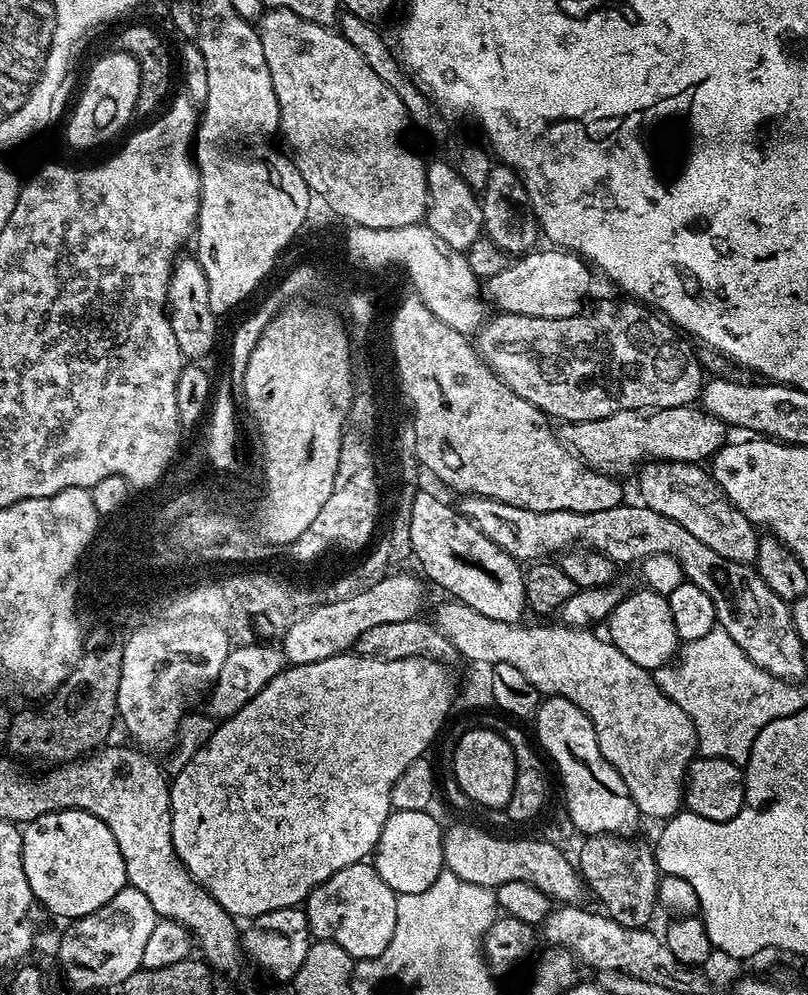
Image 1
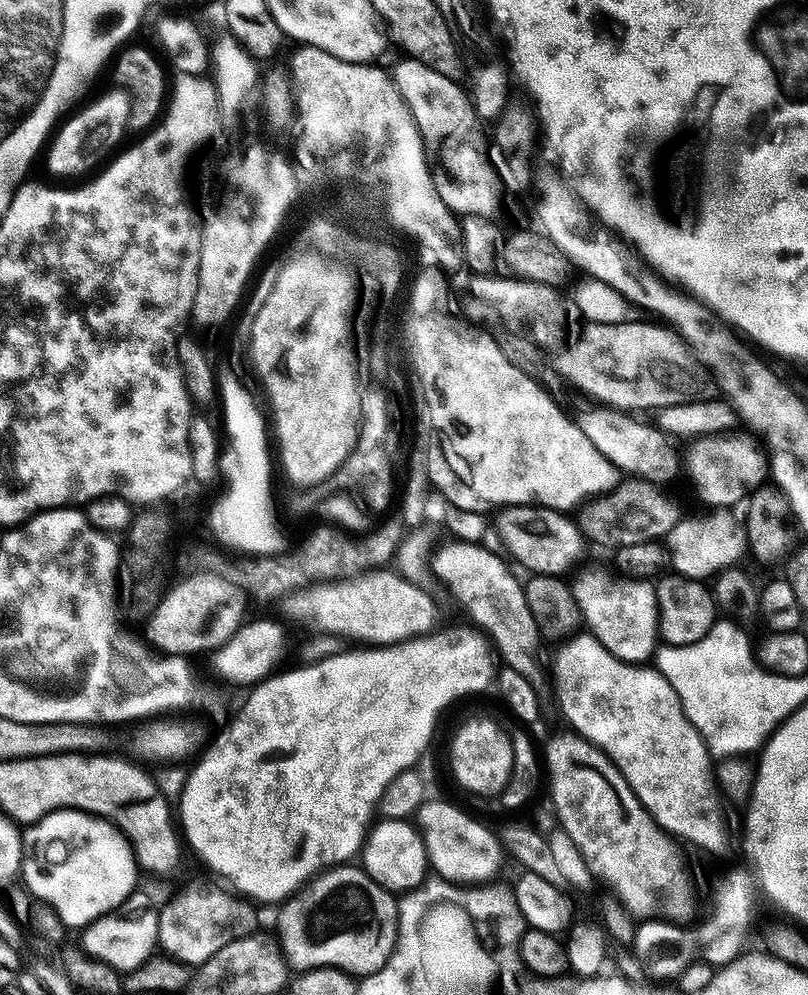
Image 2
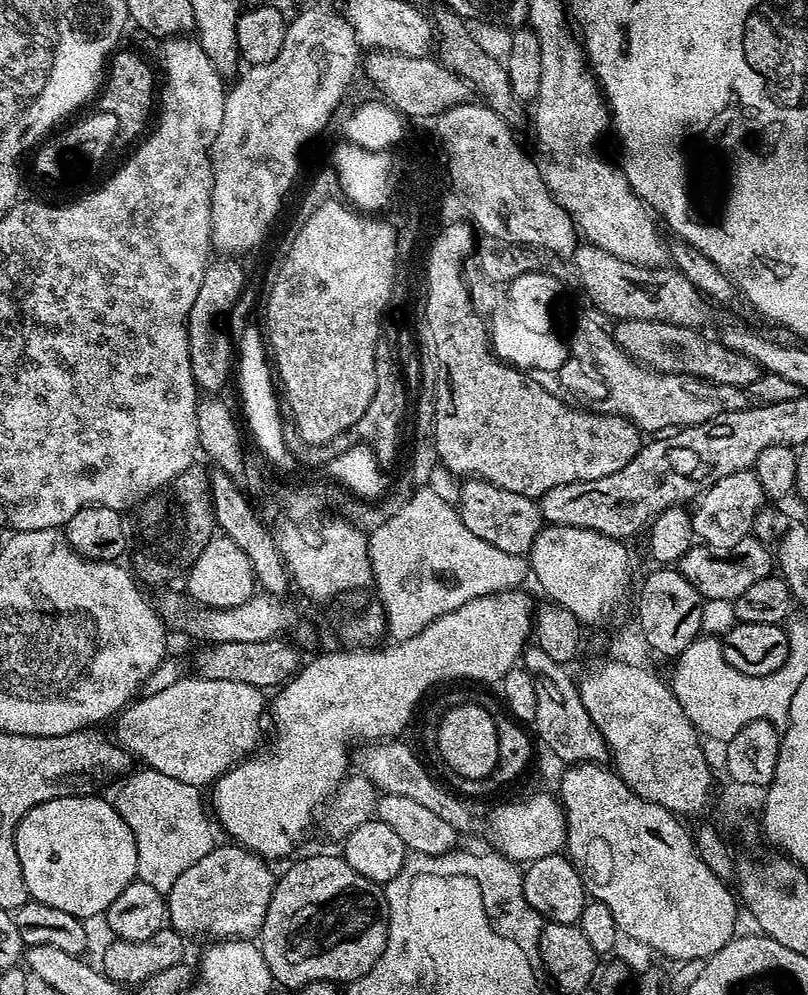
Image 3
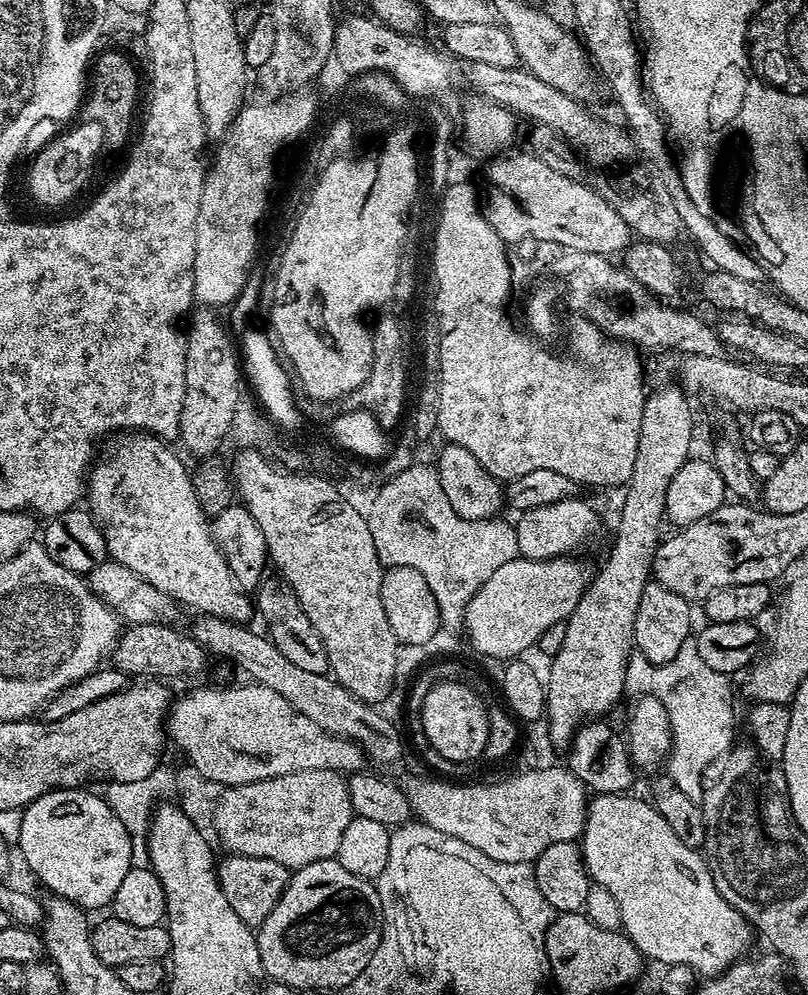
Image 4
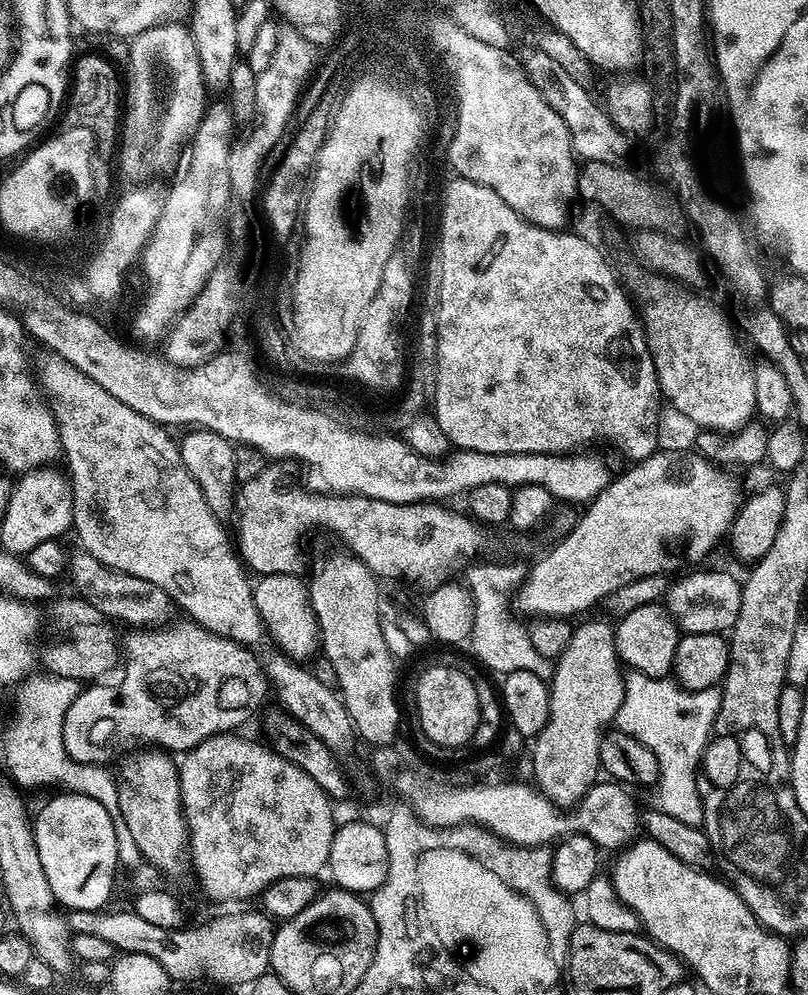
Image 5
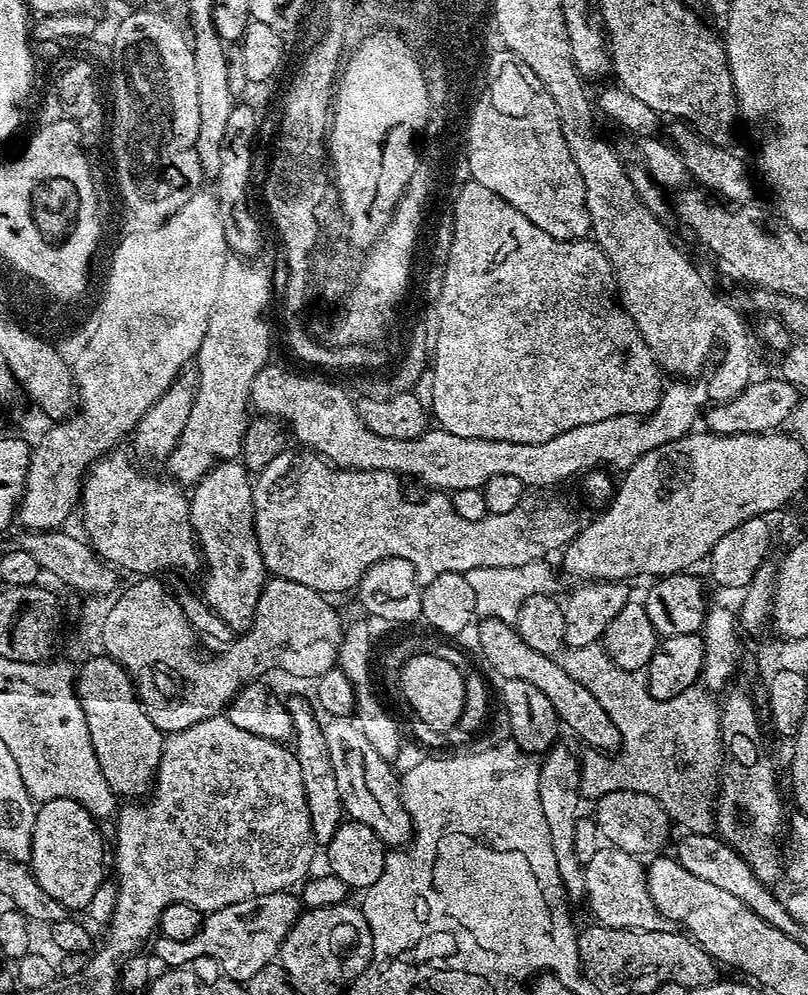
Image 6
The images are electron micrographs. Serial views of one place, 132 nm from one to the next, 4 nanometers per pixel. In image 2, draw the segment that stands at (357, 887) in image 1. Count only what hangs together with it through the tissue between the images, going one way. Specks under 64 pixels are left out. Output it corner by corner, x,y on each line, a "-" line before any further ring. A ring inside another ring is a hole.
333,866
319,873
319,875
323,880
366,879
368,890
370,890
372,896
376,898
376,912
378,912
378,918
380,918
382,926
380,926
380,928
294,928
294,918
296,918
294,914
296,914
296,910
294,910
294,904
287,899
279,905
280,917
276,920
276,928
280,931
280,936
278,936
280,951
282,951
284,959
287,960
287,963
291,965
293,969
336,968
351,974
353,977
363,978
370,975
371,972
378,971
390,958
390,954
396,945
396,935
398,934
398,926
400,925
400,906
397,897
389,892
387,888
382,887
381,884
379,884
377,888
374,888
374,886
372,886
372,880
369,878
368,873
364,871
363,867
348,867
352,866

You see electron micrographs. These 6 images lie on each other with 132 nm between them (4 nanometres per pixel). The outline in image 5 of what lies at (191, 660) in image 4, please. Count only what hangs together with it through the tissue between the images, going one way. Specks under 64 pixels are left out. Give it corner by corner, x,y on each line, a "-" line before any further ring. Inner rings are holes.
64,600
60,604
60,641
45,656
43,653
42,664
54,676
81,682
99,681
115,670
116,663
118,668
122,660
122,640
116,637
116,628
89,600

